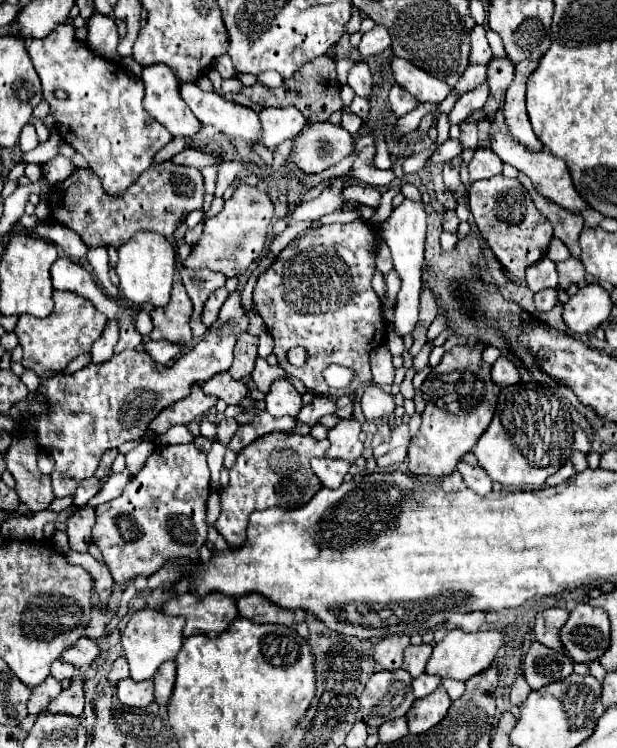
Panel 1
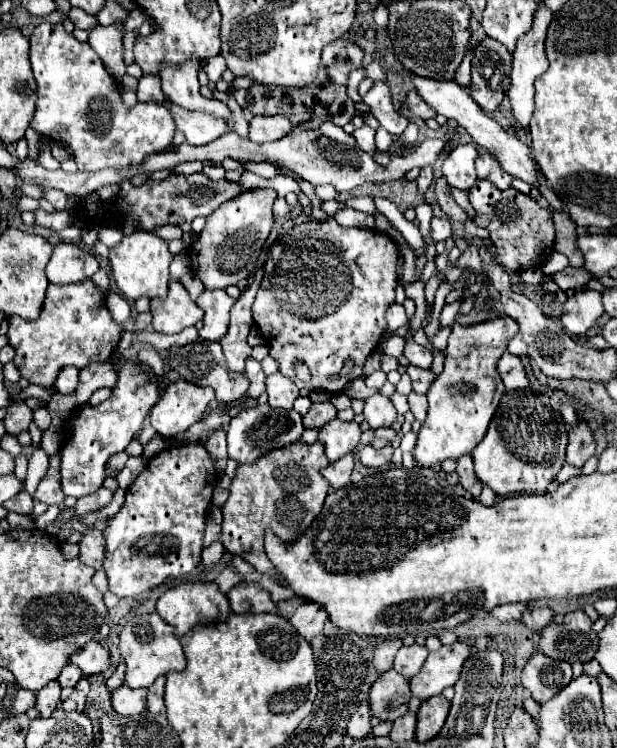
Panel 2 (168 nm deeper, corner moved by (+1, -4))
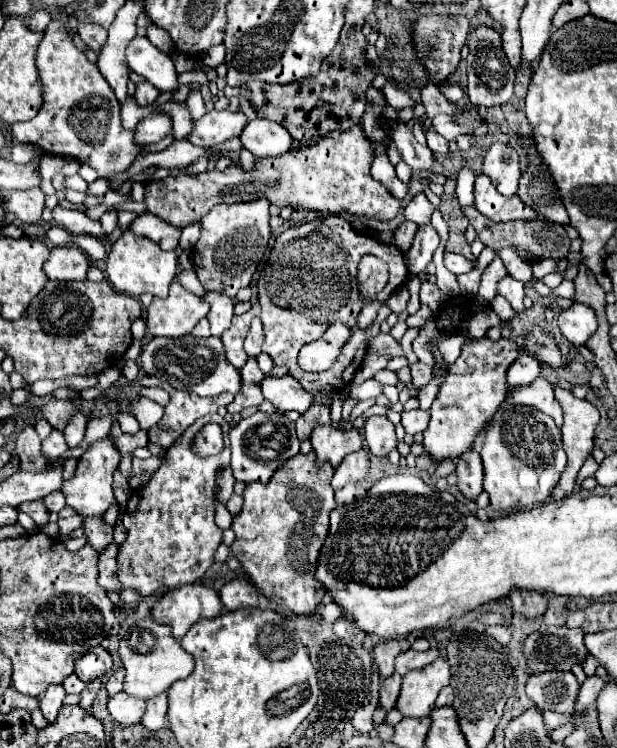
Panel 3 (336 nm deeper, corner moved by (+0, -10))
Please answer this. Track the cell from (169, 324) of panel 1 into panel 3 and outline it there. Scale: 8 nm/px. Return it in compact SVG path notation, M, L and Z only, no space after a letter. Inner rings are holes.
M178 280L170 284L166 298L154 298L146 310L146 326L152 336L178 338L198 324L208 314L208 304L188 292Z

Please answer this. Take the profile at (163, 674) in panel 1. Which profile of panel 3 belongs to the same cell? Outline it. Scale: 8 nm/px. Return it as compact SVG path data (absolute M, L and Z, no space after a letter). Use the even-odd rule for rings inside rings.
M160 694L146 702L146 712L142 716L142 724L150 732L156 732L166 726L166 694Z

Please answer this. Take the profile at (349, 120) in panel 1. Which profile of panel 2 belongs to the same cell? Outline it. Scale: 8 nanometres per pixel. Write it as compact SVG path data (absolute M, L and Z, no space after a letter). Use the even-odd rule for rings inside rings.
M361 126L357 130L353 130L353 136L357 140L357 146L369 154L375 152L375 130L369 126Z

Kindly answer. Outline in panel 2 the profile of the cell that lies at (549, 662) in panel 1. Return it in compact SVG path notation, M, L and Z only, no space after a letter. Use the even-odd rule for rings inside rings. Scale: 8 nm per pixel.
M535 652L521 674L523 686L531 692L531 698L539 704L547 702L563 686L571 682L571 664L563 660L547 658L543 652Z

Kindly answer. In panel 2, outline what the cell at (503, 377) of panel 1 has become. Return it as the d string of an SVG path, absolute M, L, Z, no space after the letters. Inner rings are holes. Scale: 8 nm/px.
M505 352L497 362L497 372L499 372L507 390L517 390L517 388L527 388L529 386L523 364L521 364L519 356L515 356L515 354Z

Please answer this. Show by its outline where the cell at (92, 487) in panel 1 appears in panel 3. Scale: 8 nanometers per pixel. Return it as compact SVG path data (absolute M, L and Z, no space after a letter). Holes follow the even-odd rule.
M84 518L84 534L88 538L88 544L100 554L104 548L112 542L114 528L104 524L102 518Z

